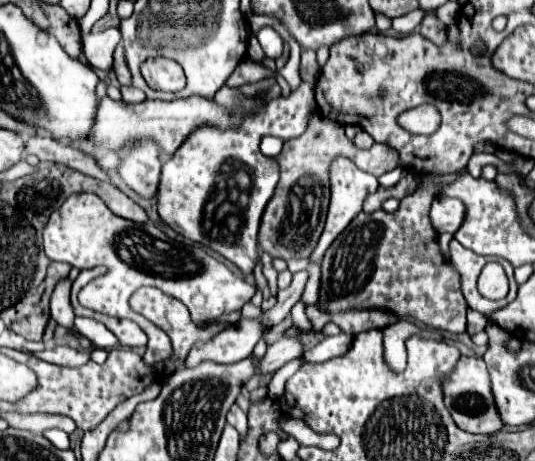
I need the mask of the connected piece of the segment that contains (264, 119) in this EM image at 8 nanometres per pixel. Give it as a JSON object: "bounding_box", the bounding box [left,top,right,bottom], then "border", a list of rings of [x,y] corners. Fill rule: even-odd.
{"bounding_box":[158,82,314,276],"border":[[[304,82],[296,92],[292,92],[288,98],[272,98],[264,102],[266,90],[246,96],[238,88],[222,86],[212,100],[220,104],[222,108],[244,108],[244,120],[240,120],[240,128],[226,128],[220,132],[220,128],[212,128],[212,124],[204,124],[204,128],[196,128],[188,140],[184,140],[184,146],[176,150],[176,154],[162,166],[160,174],[160,188],[158,188],[158,214],[160,218],[178,234],[190,240],[198,240],[200,244],[212,248],[232,264],[236,264],[244,276],[254,272],[254,266],[258,264],[258,226],[260,216],[264,212],[264,206],[274,194],[274,188],[278,184],[278,164],[264,156],[260,152],[260,138],[262,136],[277,136],[283,141],[296,138],[304,132],[310,116],[314,114],[312,102],[314,102],[314,84]]]}

